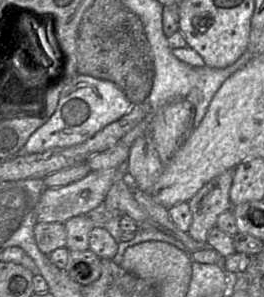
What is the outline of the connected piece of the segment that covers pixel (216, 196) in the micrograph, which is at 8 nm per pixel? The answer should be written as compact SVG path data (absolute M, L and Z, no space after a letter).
M225 170L211 179L188 201L192 214L188 234L202 245L207 245L208 233L215 226L217 217L222 212L231 210L229 190L233 170Z

